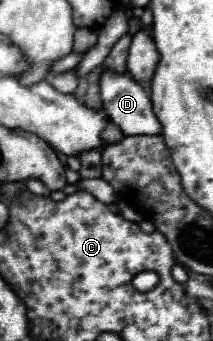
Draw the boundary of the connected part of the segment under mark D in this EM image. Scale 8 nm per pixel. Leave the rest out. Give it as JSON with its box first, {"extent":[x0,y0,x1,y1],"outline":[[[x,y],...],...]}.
{"extent":[101,70,161,136],"outline":[[[105,70],[101,74],[101,98],[103,98],[103,106],[107,116],[123,130],[125,136],[131,134],[161,134],[161,124],[151,108],[151,98],[145,92],[145,88],[135,82],[133,78],[129,78],[127,74],[115,74],[111,70]]]}

